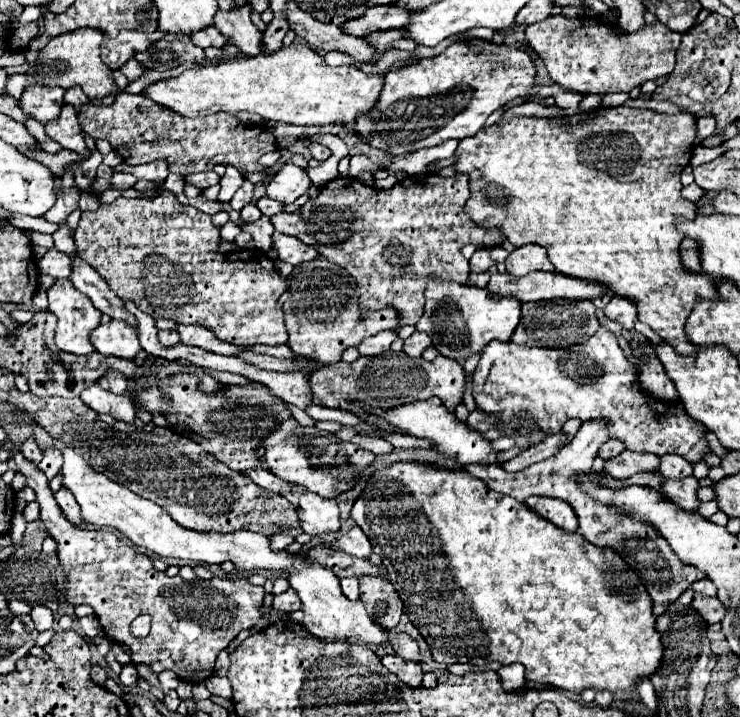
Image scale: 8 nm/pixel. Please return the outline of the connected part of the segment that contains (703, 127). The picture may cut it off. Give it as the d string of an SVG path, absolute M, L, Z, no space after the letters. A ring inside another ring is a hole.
M700 117L698 119L698 139L696 139L696 145L700 141L704 141L706 137L710 137L716 129L716 117Z

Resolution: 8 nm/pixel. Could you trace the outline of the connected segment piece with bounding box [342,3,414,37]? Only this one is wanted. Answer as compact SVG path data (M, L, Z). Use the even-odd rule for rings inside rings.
M380 5L368 9L362 17L350 19L342 25L344 33L364 37L366 33L372 31L382 31L382 29L398 29L408 25L408 17L412 17L414 11L410 9L400 9L400 5Z

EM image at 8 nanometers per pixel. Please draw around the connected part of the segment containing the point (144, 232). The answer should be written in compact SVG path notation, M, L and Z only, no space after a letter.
M158 189L156 197L118 197L110 205L100 205L96 211L84 211L74 231L74 241L80 257L106 279L122 301L134 301L140 311L154 319L166 317L186 325L204 325L218 339L234 345L286 343L288 331L284 327L284 313L278 307L278 297L286 289L286 279L280 277L272 259L258 249L244 253L220 253L220 227L216 227L210 219L210 215L196 207L180 203L172 191Z

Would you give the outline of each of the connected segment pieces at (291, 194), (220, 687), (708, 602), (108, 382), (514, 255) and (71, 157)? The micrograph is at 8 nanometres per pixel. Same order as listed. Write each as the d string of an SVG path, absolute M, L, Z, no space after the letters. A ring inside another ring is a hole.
M286 163L268 183L268 197L288 205L294 199L298 199L300 195L306 193L306 189L310 187L310 177L308 173L292 163Z
M212 675L210 679L206 679L206 689L208 689L212 695L216 693L218 697L224 699L231 699L232 697L232 685L227 677Z
M694 595L692 599L692 607L704 617L704 621L708 625L720 623L724 617L724 605L716 599L716 597L702 597L702 595Z
M108 373L108 377L102 377L98 383L104 385L104 389L108 389L108 391L112 391L116 395L126 393L126 387L128 387L128 381L126 381L126 377L122 373Z
M522 245L516 247L508 257L506 257L506 271L514 277L522 277L530 271L544 269L544 271L554 271L554 265L550 263L546 249L540 245Z
M27 147L17 148L22 154L41 162L48 167L54 175L63 175L64 169L75 162L82 161L84 157L76 152L67 149L61 149L56 154L48 153L44 150L38 150Z

